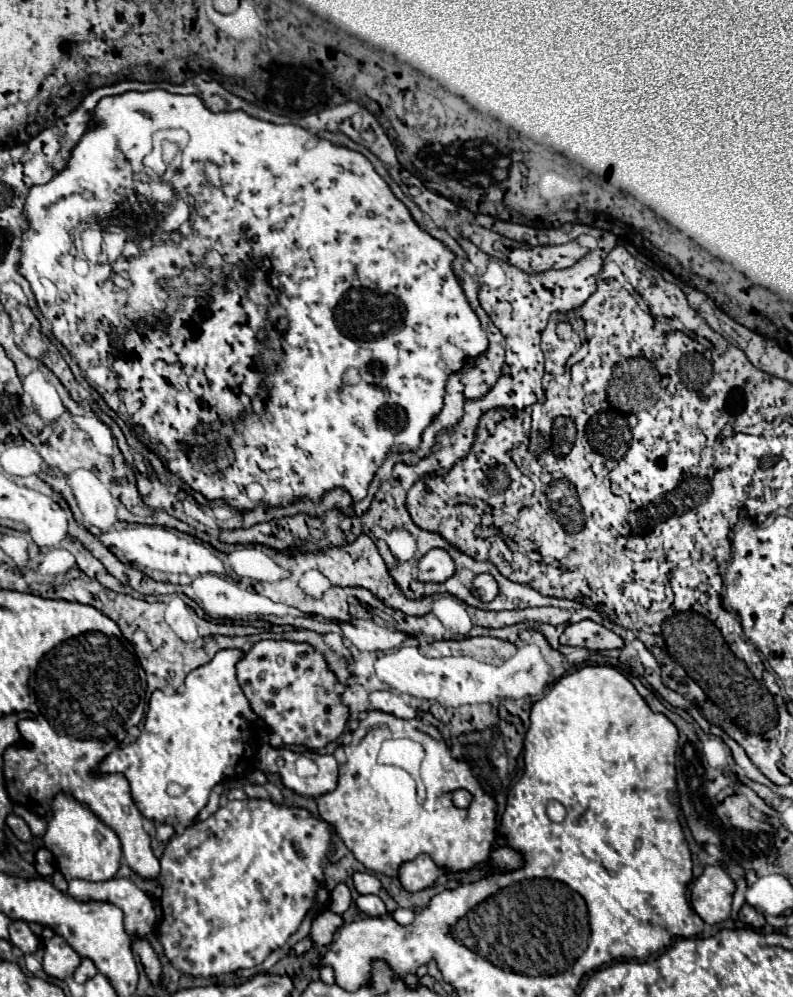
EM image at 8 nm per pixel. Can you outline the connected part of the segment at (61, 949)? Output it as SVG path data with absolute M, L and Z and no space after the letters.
M54 935L50 941L46 941L42 961L46 975L54 979L66 979L76 971L80 961L80 955L60 935Z

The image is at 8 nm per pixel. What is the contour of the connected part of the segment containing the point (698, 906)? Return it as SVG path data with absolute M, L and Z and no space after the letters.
M708 865L694 881L692 907L710 925L726 921L730 917L734 891L736 885L732 877L722 867Z

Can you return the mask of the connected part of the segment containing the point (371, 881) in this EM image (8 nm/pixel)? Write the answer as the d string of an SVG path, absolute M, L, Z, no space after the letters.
M356 871L352 875L352 879L354 879L354 889L358 893L374 893L376 895L380 891L380 881L372 873L360 873L360 871Z

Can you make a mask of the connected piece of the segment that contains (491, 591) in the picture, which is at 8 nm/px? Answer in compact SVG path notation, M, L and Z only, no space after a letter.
M484 573L484 575L476 575L476 579L472 581L472 589L470 591L480 601L492 601L498 595L498 585L496 585L492 575Z

